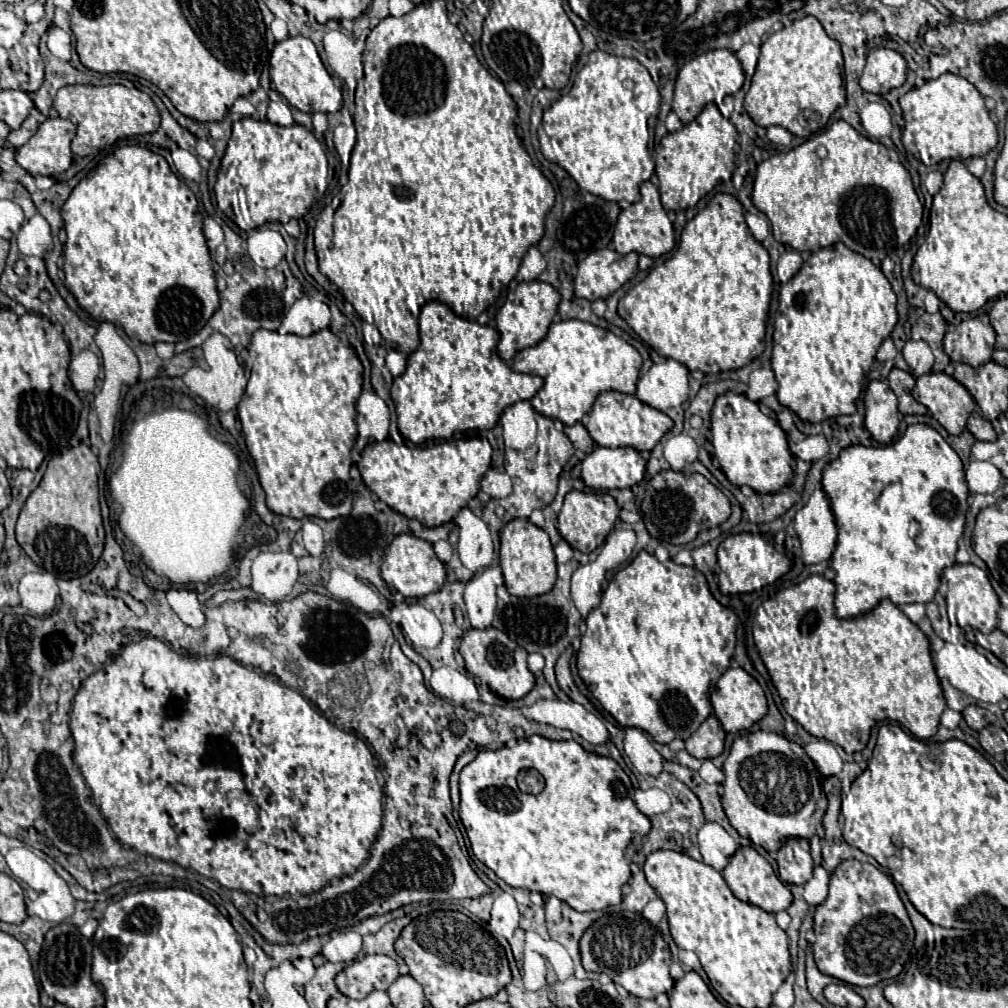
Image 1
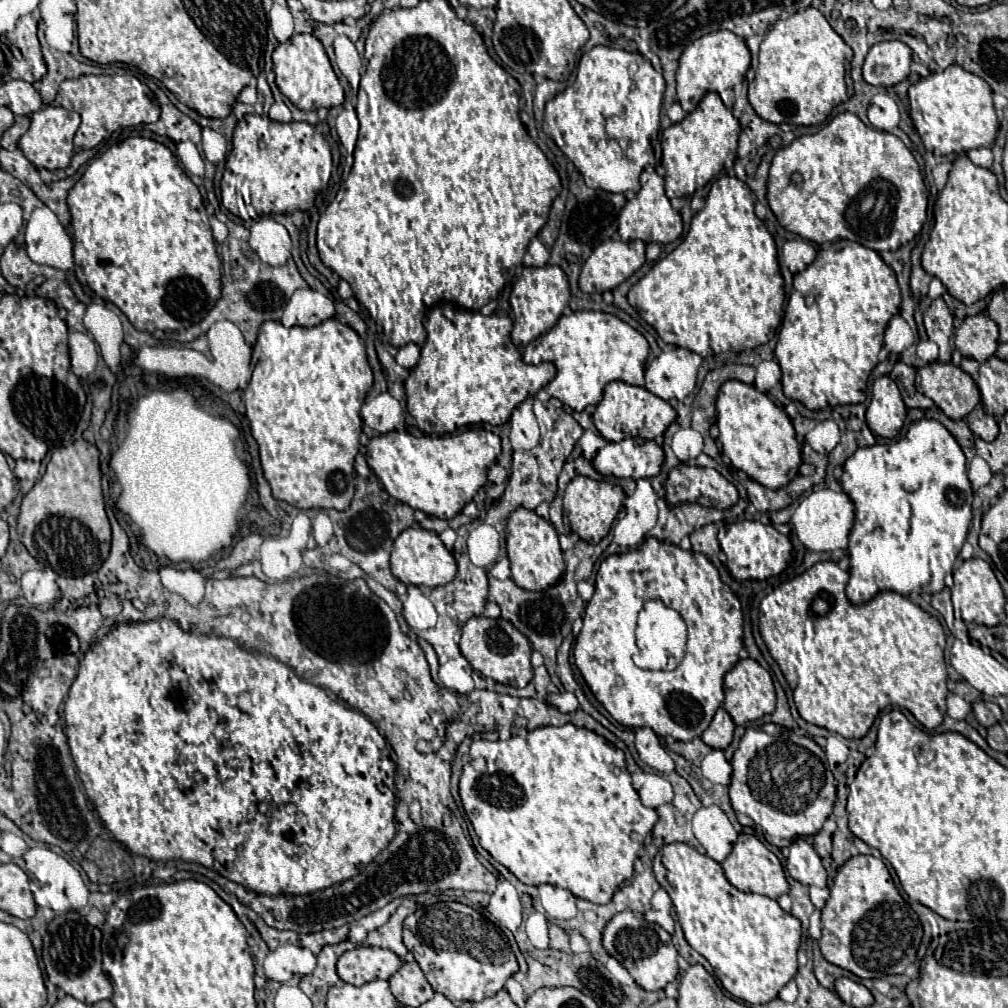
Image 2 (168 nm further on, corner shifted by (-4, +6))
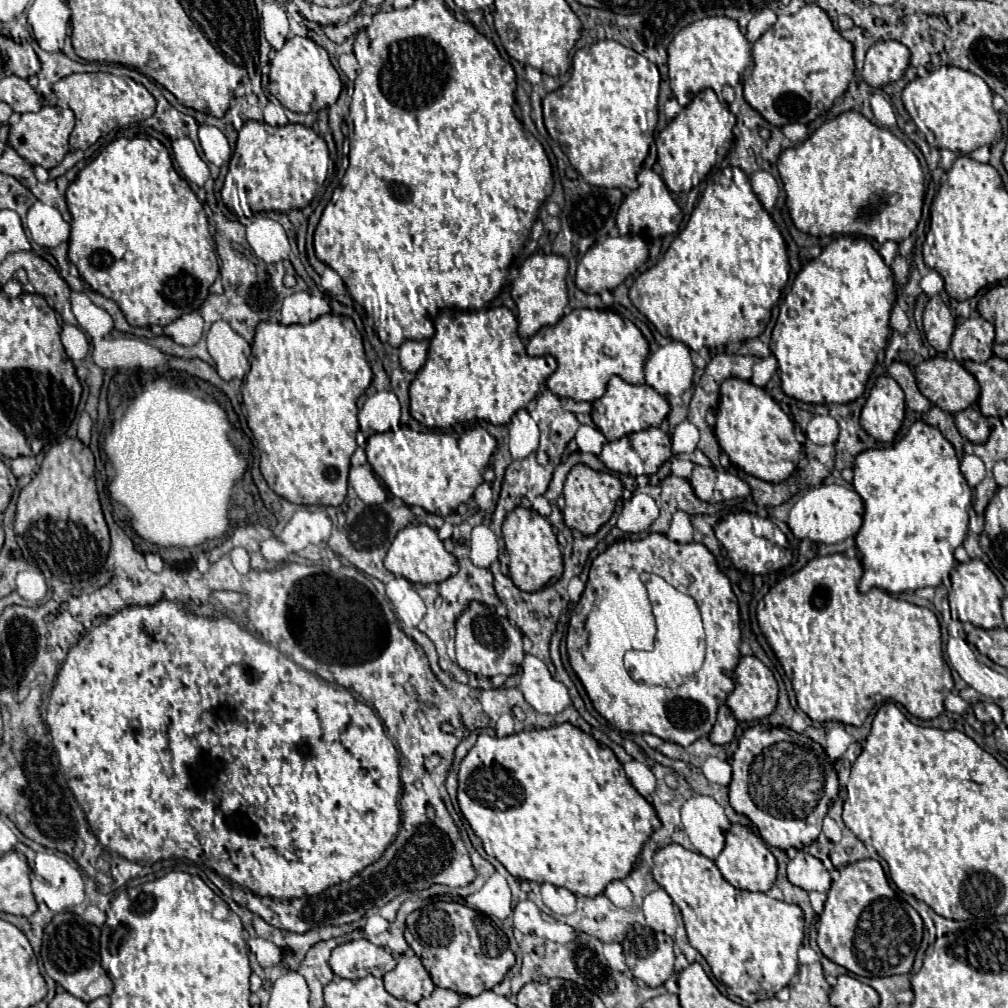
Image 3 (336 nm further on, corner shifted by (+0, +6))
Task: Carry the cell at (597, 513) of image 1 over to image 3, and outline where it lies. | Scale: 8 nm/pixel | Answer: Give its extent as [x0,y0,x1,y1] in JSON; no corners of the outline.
[562,464,622,536]

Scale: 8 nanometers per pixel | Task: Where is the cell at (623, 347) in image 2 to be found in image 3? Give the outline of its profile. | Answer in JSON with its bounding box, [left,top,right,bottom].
[526,308,650,402]

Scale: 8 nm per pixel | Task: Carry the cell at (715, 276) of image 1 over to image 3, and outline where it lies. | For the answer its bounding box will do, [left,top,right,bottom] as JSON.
[630,168,790,352]

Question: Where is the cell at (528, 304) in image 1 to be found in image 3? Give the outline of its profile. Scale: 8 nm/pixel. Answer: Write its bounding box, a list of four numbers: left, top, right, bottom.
[512,254,568,338]

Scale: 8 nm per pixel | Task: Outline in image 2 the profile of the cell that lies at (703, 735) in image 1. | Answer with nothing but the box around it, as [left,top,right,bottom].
[702,708,734,750]

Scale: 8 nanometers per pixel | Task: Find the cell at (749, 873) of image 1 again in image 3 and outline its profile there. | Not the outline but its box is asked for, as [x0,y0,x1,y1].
[716,824,778,892]

